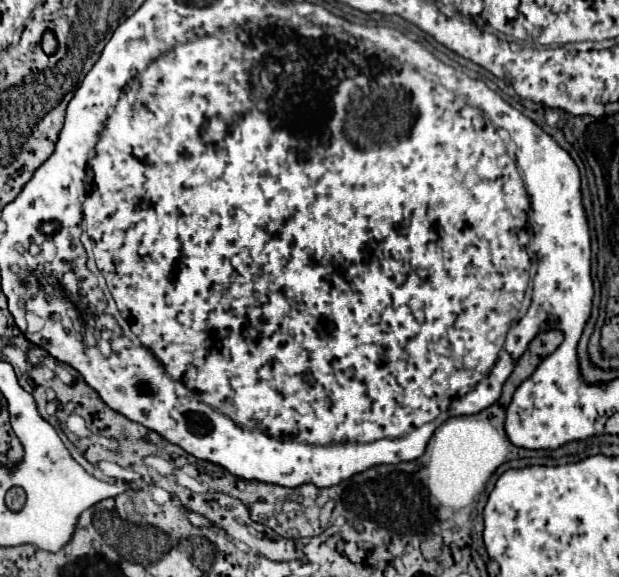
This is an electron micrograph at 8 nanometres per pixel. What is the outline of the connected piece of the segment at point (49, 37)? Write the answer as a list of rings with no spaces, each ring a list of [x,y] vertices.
[[[46,30],[46,32],[44,32],[40,46],[42,46],[44,54],[48,54],[48,56],[52,56],[52,54],[58,52],[58,40],[56,40],[56,36],[54,36],[52,30]]]

